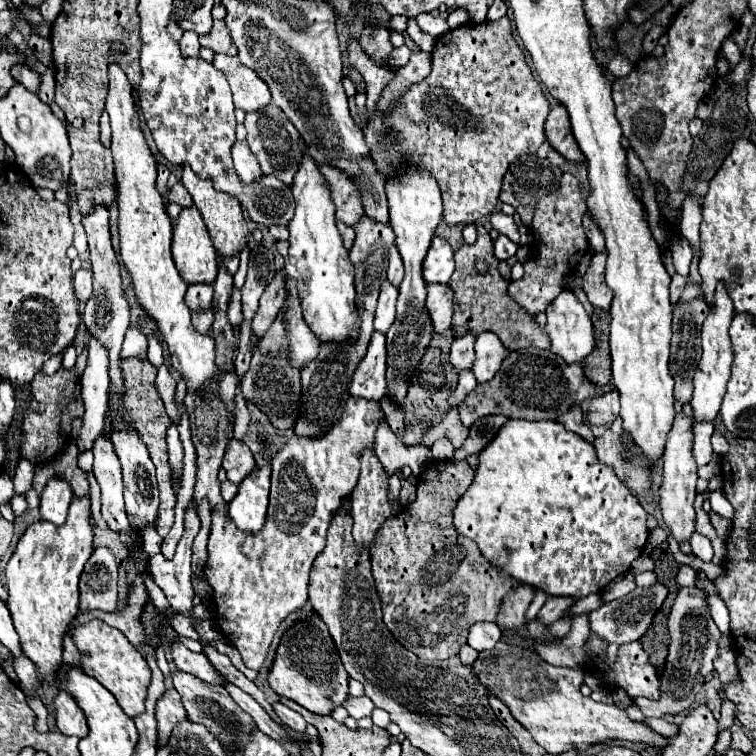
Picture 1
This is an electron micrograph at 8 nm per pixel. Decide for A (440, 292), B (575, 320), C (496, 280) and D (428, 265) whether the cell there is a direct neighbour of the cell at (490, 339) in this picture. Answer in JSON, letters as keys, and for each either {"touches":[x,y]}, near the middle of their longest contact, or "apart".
{"A":"apart","B":"apart","C":{"touches":[497,337]},"D":"apart"}

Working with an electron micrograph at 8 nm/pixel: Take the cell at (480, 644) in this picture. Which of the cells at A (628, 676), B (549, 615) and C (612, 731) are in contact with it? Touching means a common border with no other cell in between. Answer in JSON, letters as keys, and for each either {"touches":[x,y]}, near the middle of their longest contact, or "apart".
{"A":"apart","B":"apart","C":{"touches":[492,649]}}

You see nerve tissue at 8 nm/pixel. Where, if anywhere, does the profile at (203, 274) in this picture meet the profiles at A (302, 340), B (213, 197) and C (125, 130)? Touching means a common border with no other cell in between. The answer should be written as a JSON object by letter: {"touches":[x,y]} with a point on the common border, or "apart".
{"A":"apart","B":{"touches":[207,229]},"C":{"touches":[174,261]}}

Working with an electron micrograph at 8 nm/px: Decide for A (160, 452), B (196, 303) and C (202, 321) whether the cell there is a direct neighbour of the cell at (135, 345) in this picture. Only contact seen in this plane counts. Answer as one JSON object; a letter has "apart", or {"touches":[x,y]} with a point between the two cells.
{"A":{"touches":[134,356]},"B":"apart","C":"apart"}

